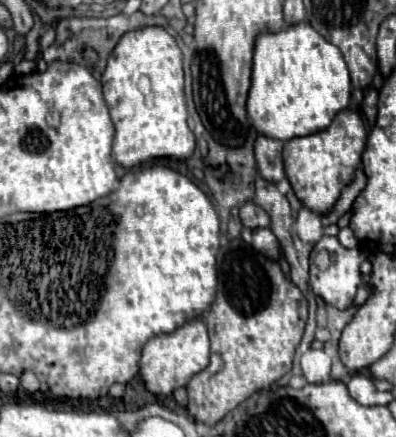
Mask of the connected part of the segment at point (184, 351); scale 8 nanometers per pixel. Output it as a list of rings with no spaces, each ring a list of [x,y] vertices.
[[[202,318],[186,322],[172,334],[154,336],[146,342],[140,360],[140,376],[144,388],[152,392],[158,398],[158,402],[164,402],[164,398],[170,396],[176,388],[186,388],[188,380],[208,366],[208,358],[210,358],[210,340]]]

